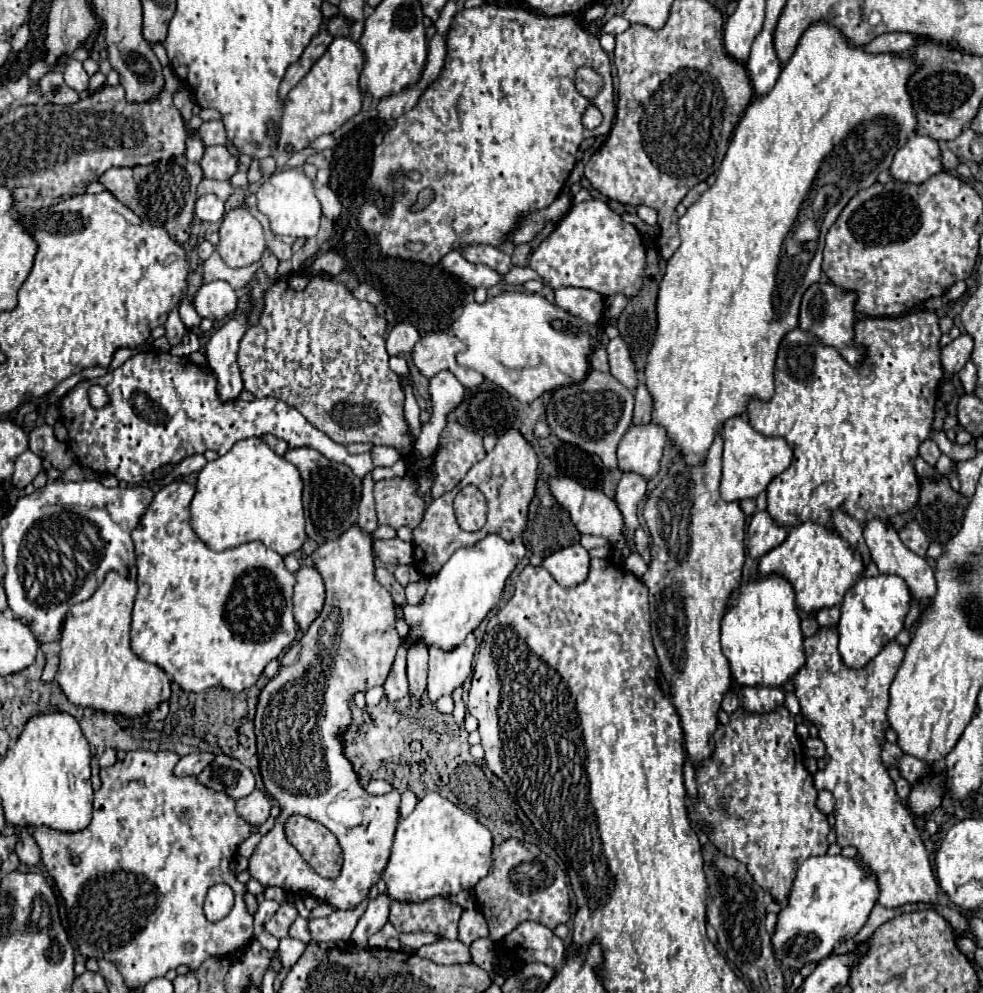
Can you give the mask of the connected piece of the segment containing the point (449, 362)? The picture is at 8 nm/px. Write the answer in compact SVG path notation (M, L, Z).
M433 331L425 333L421 341L415 343L411 359L427 379L431 379L431 375L437 375L439 371L451 371L463 383L463 387L479 387L483 383L483 375L473 369L459 367L455 363L455 355L459 351L463 351L463 343L457 337L443 331Z

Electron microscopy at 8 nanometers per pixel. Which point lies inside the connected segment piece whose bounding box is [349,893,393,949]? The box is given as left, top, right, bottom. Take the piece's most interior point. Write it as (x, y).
(373, 919)

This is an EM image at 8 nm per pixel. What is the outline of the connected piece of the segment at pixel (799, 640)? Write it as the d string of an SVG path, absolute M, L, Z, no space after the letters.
M777 573L759 579L743 577L721 619L721 647L739 685L779 687L791 679L805 663L801 619L791 583Z

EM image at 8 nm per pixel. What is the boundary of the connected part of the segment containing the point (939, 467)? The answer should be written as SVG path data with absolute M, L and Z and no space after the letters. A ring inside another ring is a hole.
M942 454L937 461L936 470L940 475L946 477L950 481L954 490L960 490L960 483L956 473L956 464L951 458Z

